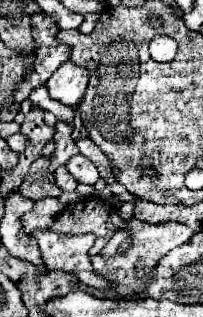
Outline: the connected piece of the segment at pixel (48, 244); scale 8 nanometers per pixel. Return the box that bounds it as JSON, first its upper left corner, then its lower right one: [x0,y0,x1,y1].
[33,230,109,290]

